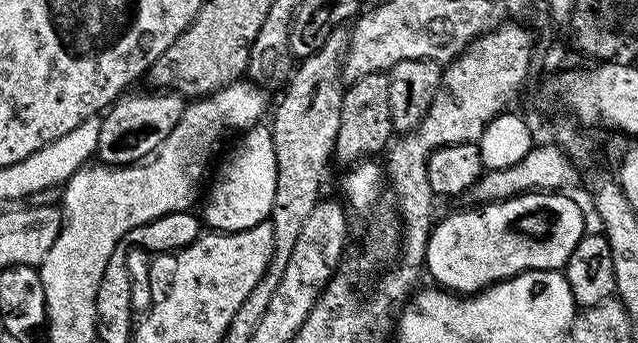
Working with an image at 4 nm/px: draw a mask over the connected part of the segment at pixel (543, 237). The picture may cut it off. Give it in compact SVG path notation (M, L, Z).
M538 191L536 193L518 193L506 201L496 201L490 205L468 207L462 213L449 213L434 224L429 235L425 252L425 269L434 277L440 288L458 295L472 295L488 289L498 281L508 277L518 277L521 273L530 273L532 269L564 270L571 251L579 247L587 232L585 213L573 197L564 197L561 191Z

